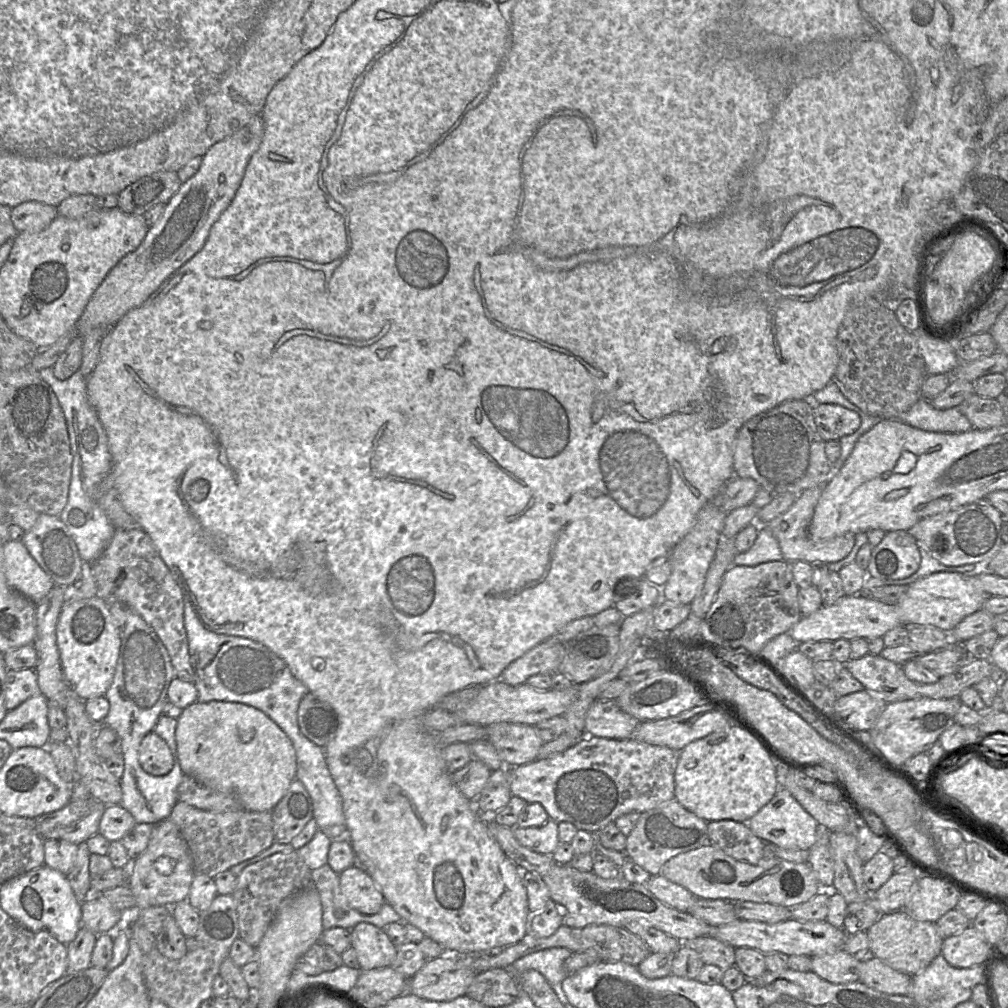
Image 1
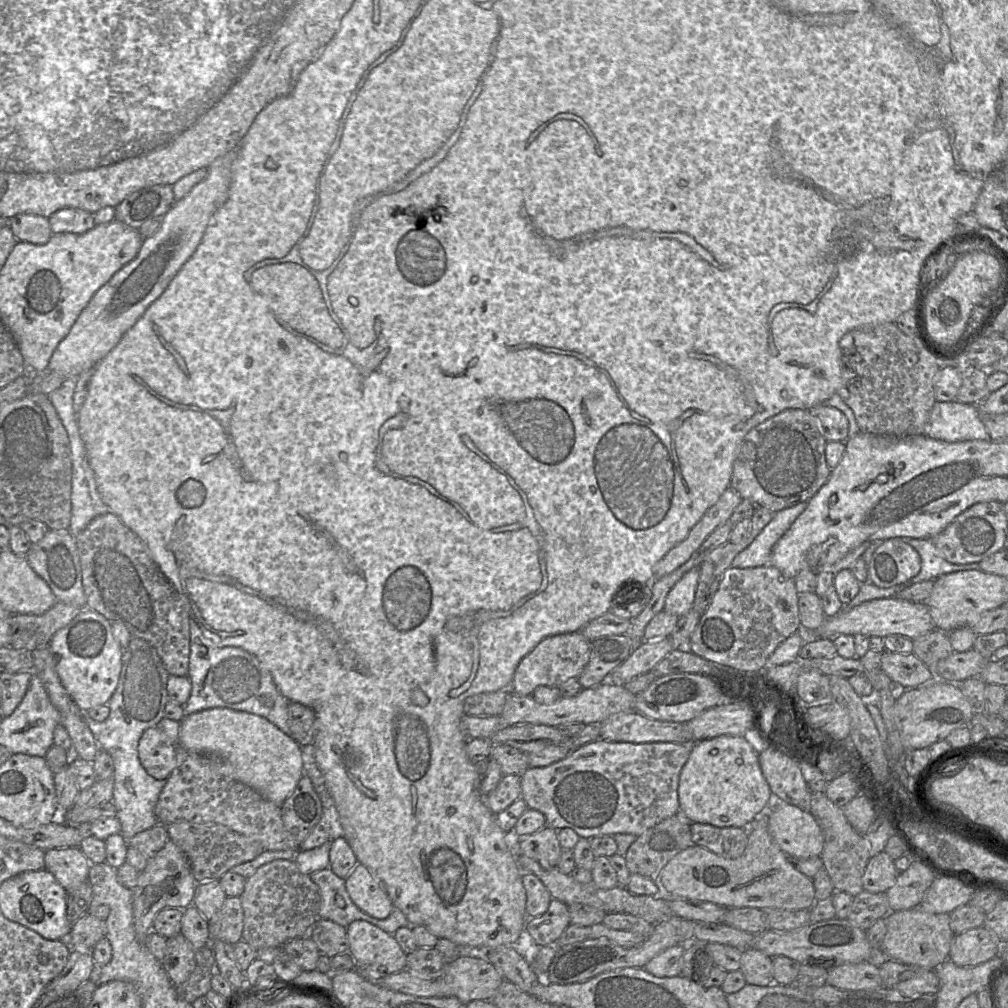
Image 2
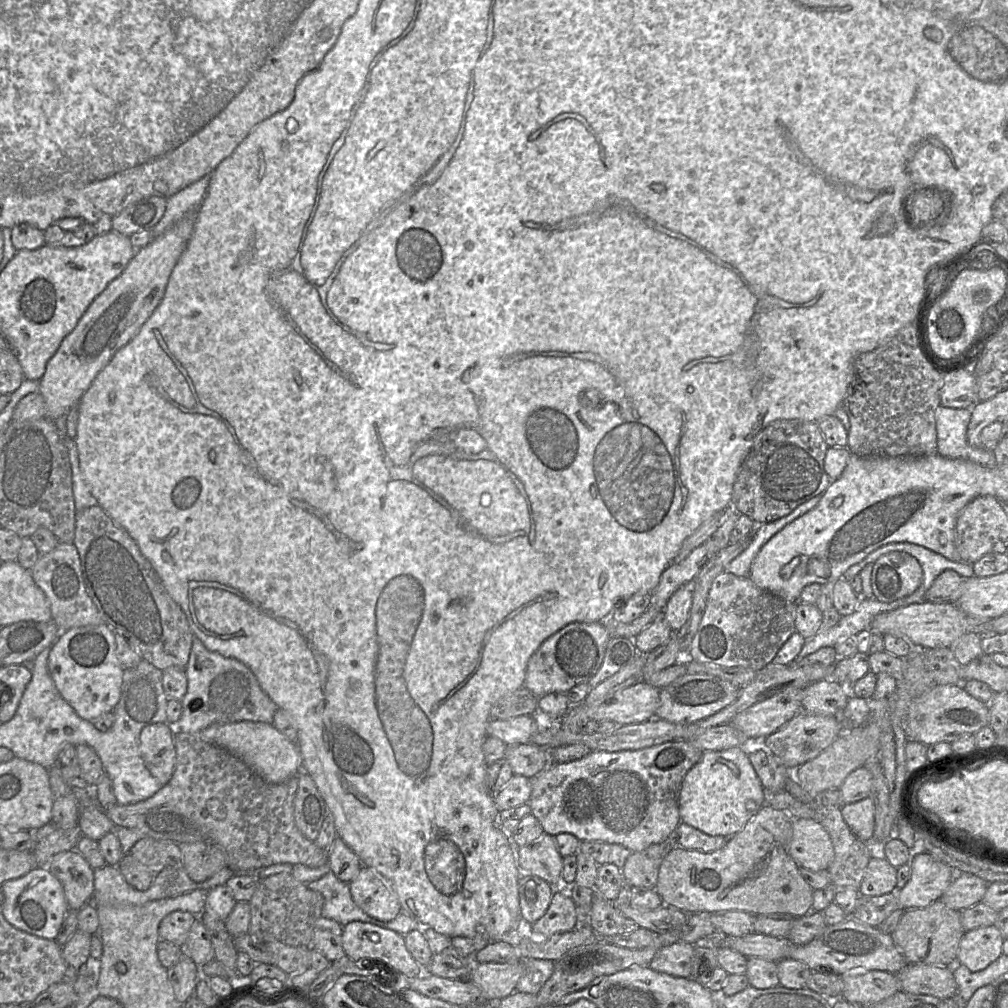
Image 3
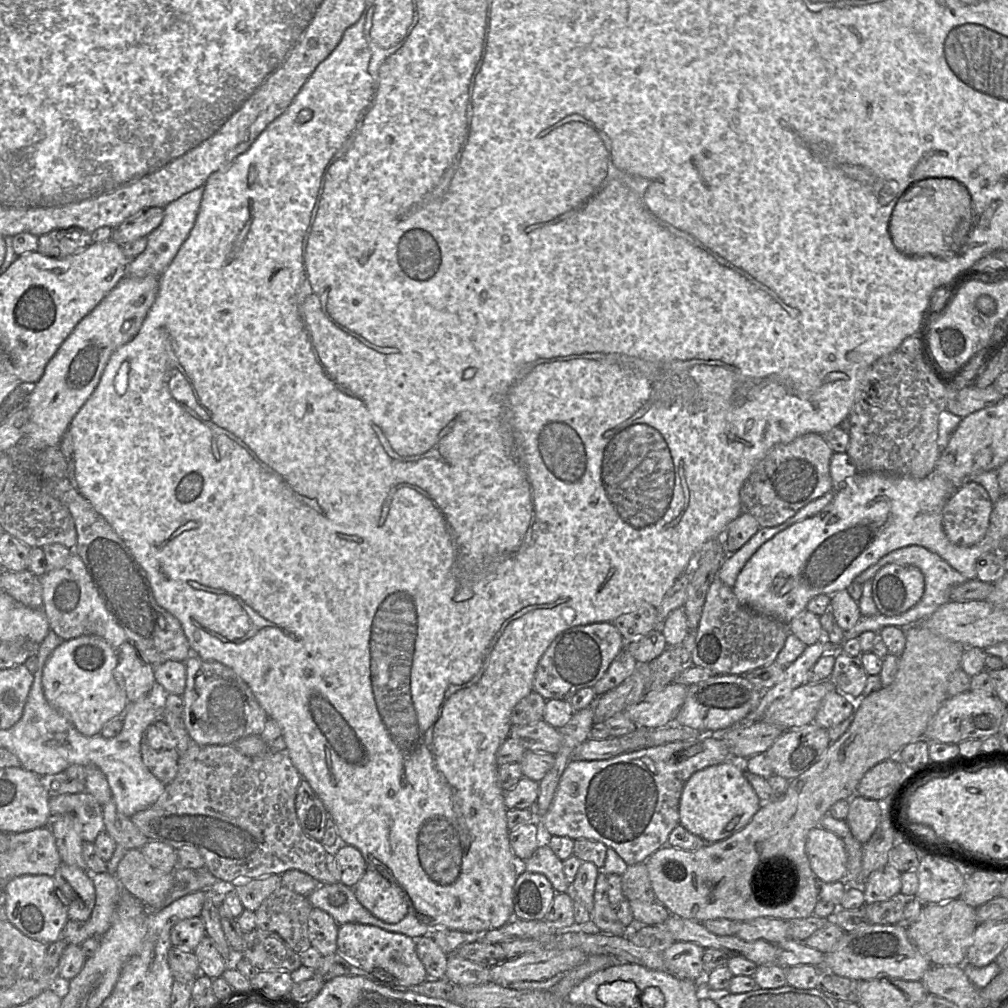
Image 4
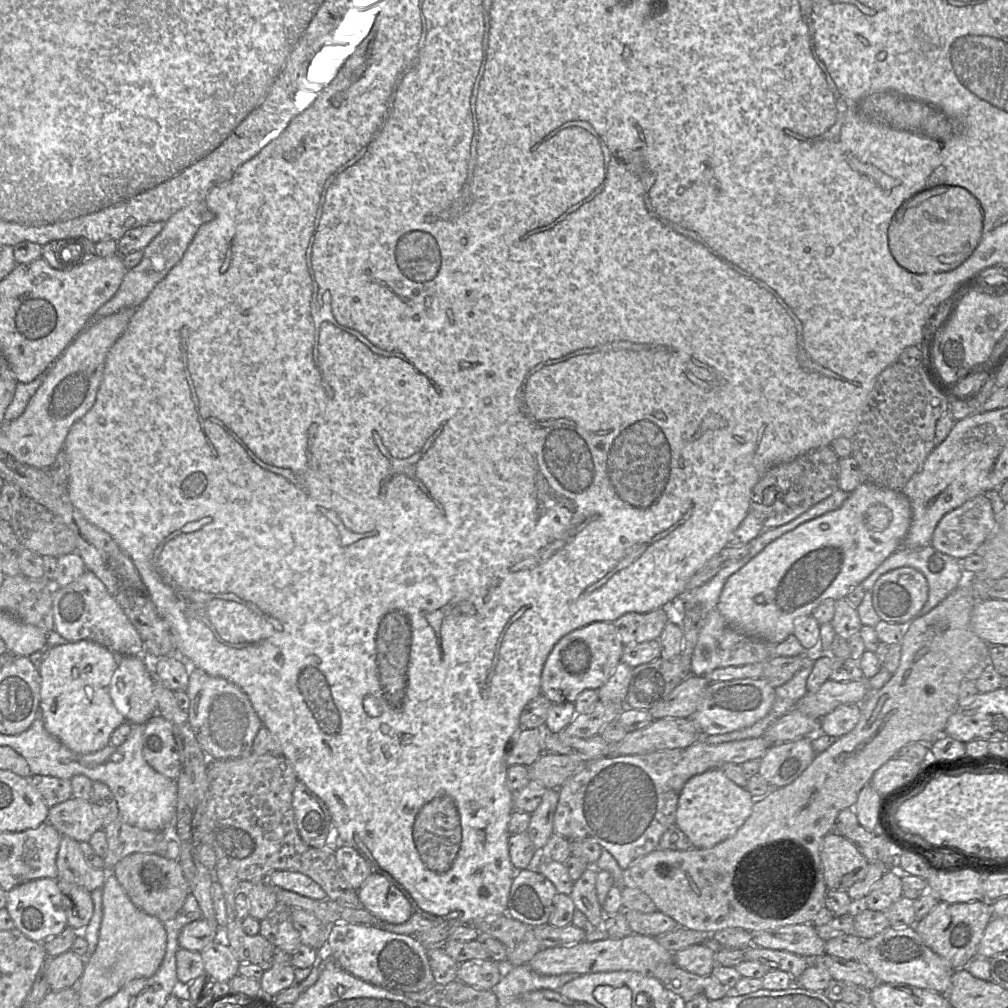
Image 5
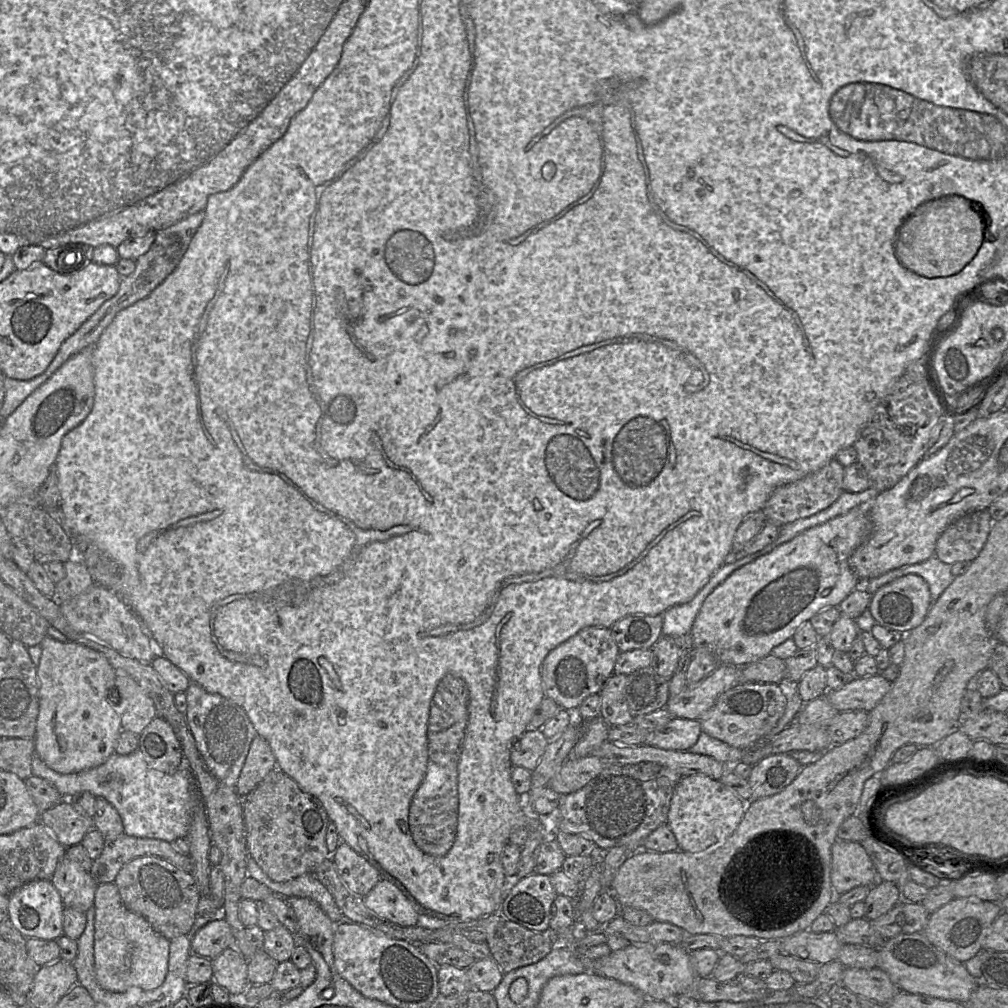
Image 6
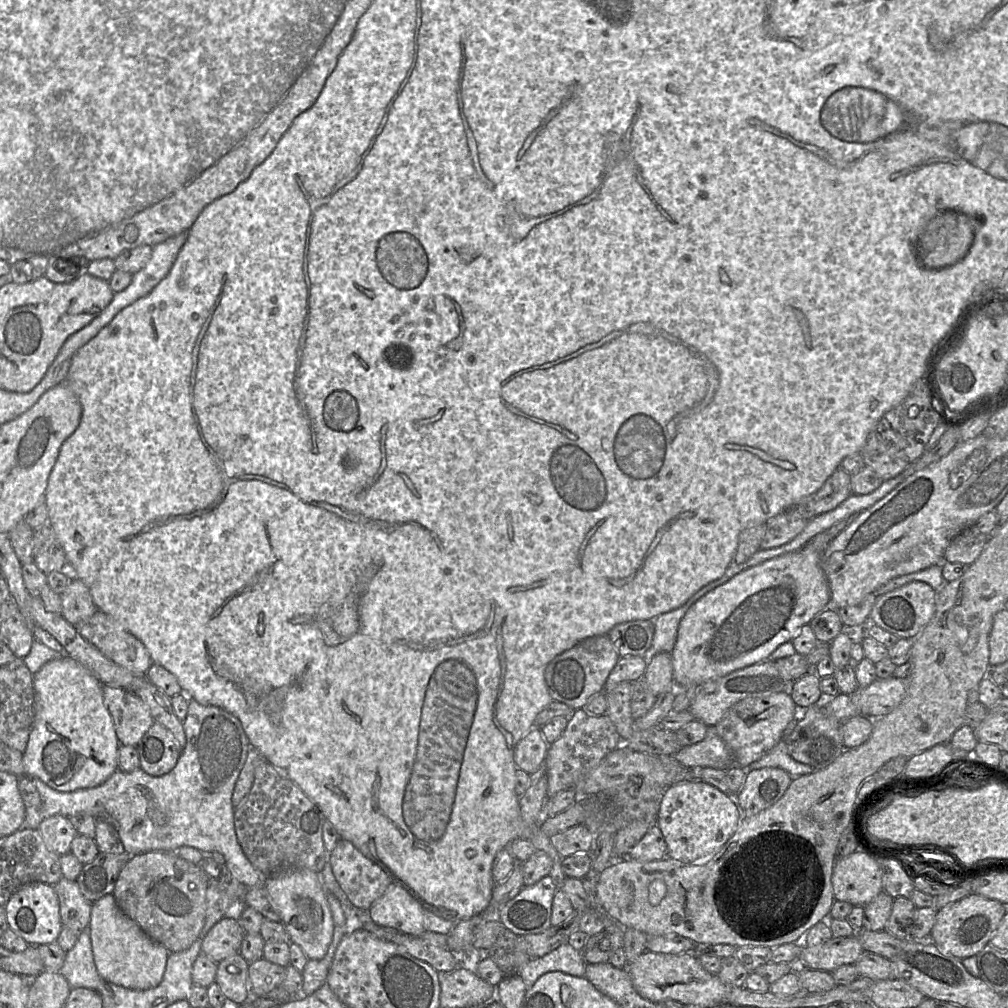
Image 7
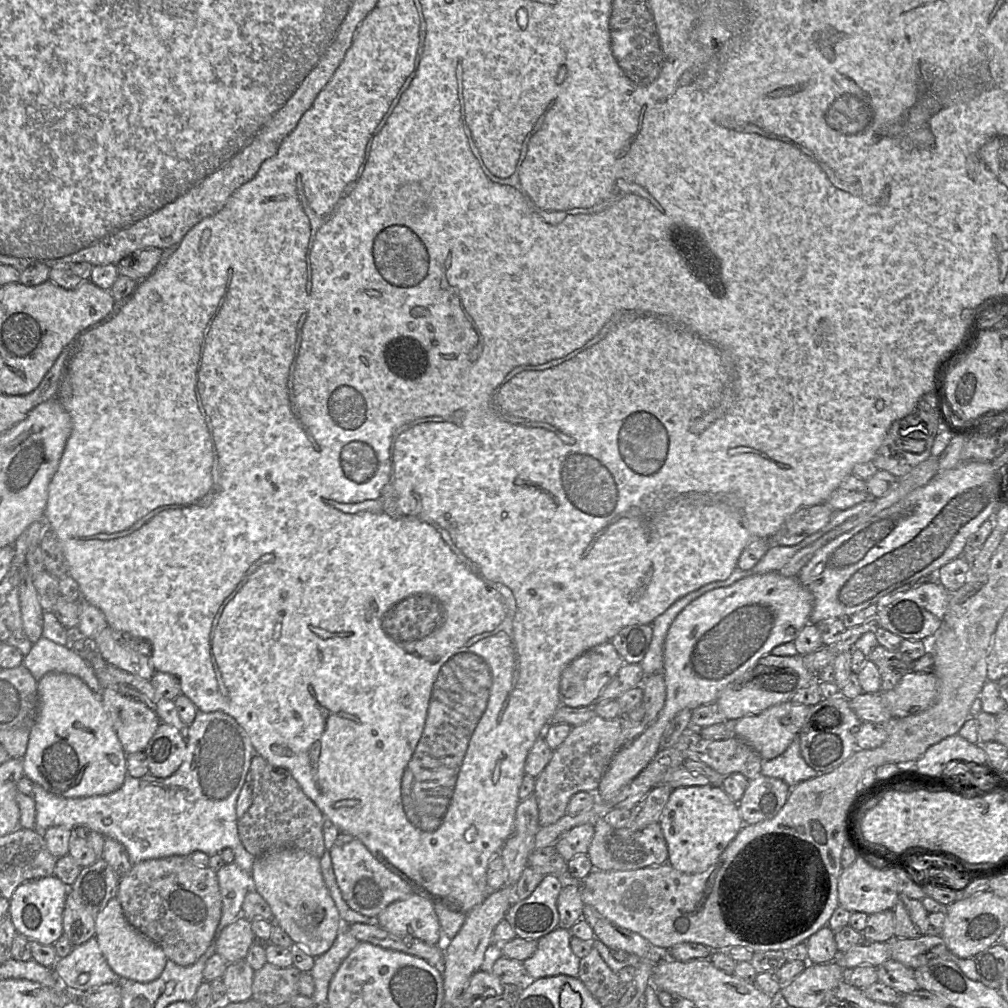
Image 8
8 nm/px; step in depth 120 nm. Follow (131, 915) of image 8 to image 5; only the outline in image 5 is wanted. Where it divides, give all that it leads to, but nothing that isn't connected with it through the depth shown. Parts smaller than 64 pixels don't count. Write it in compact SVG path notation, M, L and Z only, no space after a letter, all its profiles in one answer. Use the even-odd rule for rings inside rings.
M133 853L123 858L111 872L122 886L131 902L162 923L173 919L190 894L189 884L178 861L159 854Z

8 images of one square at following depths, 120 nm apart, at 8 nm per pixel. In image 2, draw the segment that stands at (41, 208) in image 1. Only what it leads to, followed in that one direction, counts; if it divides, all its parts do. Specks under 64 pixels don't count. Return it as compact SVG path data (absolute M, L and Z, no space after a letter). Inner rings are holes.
M22 213L9 219L9 226L18 241L45 244L52 232L49 219L35 214Z

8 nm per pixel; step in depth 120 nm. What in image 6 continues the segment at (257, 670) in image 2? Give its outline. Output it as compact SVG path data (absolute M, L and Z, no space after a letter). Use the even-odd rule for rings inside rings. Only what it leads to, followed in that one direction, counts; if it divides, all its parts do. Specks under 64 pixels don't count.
M190 681L186 693L185 718L209 771L225 786L236 789L251 742L257 732L244 710L231 700L207 692Z

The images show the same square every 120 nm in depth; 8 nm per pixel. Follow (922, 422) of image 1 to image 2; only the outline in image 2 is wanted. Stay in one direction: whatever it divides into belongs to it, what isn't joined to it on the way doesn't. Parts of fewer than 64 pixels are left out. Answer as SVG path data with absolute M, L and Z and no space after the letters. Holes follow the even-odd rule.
M955 401L934 403L924 436L948 443L990 440L977 406Z

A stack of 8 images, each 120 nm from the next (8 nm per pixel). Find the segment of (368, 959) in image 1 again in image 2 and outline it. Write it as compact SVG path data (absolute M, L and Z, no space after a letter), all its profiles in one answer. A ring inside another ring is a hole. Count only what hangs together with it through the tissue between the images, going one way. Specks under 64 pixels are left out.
M363 920L353 921L346 931L355 969L379 969L383 977L406 969L407 955L392 934Z

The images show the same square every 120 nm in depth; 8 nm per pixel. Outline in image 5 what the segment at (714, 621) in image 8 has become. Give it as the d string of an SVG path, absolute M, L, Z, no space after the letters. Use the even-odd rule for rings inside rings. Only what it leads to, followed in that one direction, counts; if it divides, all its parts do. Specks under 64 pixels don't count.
M862 482L838 509L804 522L785 533L732 574L723 586L716 609L736 632L775 646L793 634L798 621L811 615L824 600L845 598L885 559L896 552L907 535L911 518L909 499L901 490ZM876 505L883 505L891 512L891 521L882 531L873 531L868 527L867 510Z

